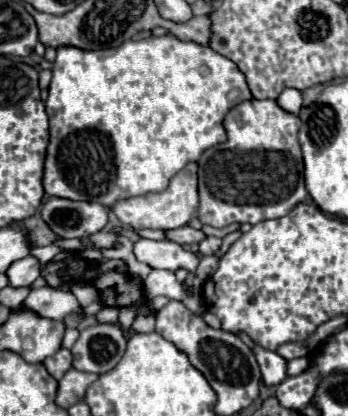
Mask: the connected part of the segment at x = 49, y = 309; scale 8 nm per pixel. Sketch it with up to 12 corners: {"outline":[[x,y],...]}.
{"outline":[[30,290],[20,306],[50,320],[80,314],[74,294]]}

